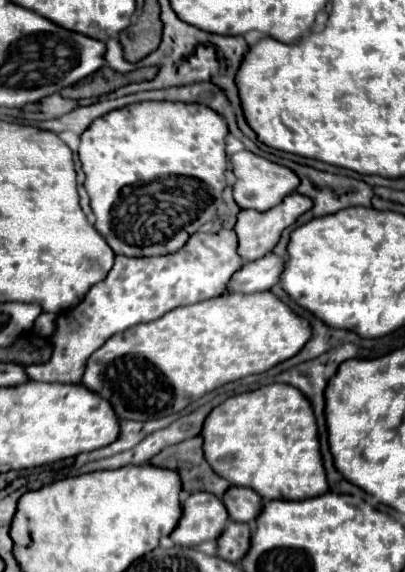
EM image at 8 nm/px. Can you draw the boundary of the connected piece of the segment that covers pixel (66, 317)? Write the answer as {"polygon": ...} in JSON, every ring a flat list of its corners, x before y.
{"polygon":[[220,231,216,235,194,233,180,251,168,255,140,259,116,255,108,277,94,285,80,305,58,315,56,331,52,335,52,361,26,367,28,379,44,383,78,383,88,357,112,335,138,323,154,321,170,309,224,295,226,283,242,263,244,261,236,253,234,231]]}

